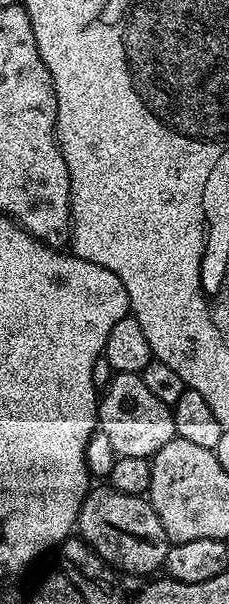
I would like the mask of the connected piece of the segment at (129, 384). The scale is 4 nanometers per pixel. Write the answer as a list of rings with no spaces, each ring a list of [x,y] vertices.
[[[113,372],[109,385],[103,388],[97,405],[100,435],[105,435],[109,448],[117,456],[151,458],[177,435],[175,418],[170,405],[159,402],[147,390],[143,378],[136,372]]]

